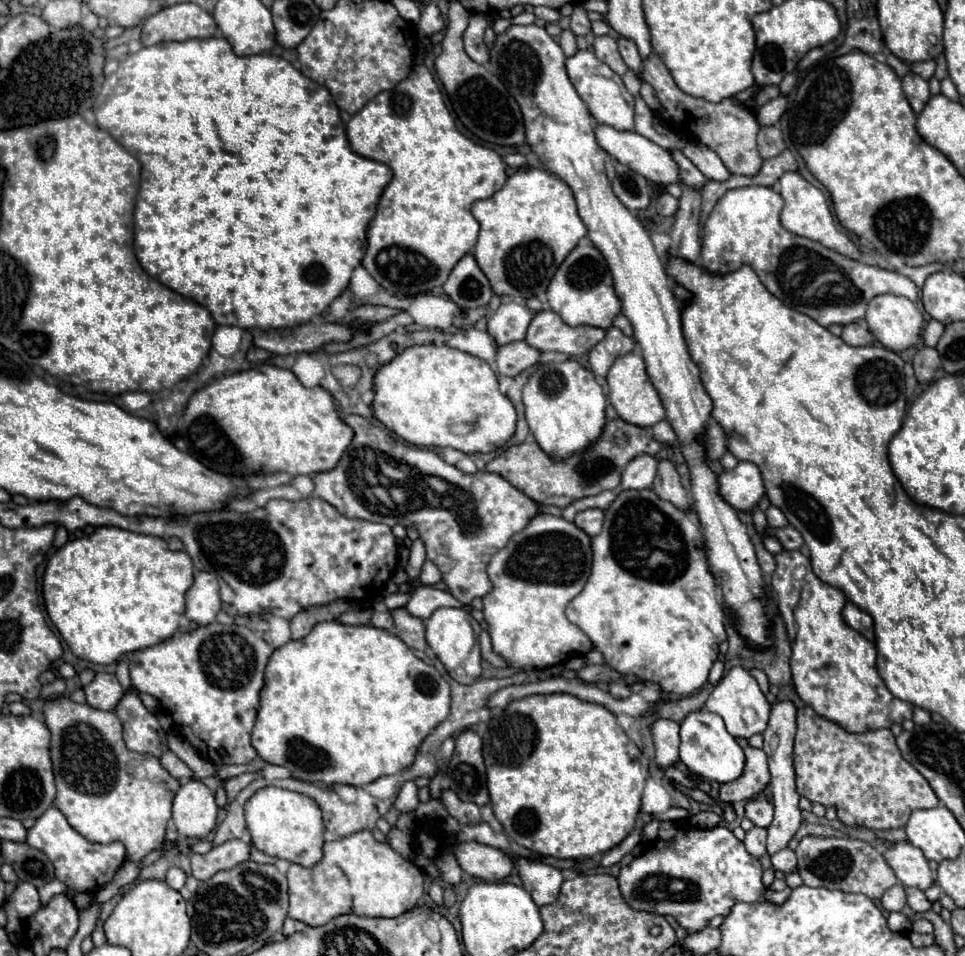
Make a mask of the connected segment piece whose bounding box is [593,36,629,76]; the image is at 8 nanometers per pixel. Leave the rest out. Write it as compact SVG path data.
M599 36L599 38L595 38L593 50L595 50L595 56L601 62L605 62L613 72L617 72L619 76L623 76L629 70L627 64L623 64L623 58L619 56L617 42L615 42L613 36Z

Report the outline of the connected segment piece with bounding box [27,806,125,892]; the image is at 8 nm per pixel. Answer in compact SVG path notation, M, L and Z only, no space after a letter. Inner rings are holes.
M57 806L47 808L47 812L35 820L33 828L27 832L27 844L45 852L47 858L55 864L55 876L61 882L65 882L69 888L79 890L79 892L97 892L101 886L105 886L115 876L119 866L125 862L123 844L89 842L73 826L69 826L67 818L61 814Z

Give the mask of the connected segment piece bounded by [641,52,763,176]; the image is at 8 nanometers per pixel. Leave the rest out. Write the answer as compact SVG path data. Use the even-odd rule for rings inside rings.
M651 52L643 60L641 78L653 86L655 96L661 102L661 110L655 112L657 118L665 120L683 138L697 140L697 142L705 144L707 148L711 148L713 152L717 152L731 174L743 174L743 176L759 174L759 168L763 164L763 158L759 156L757 142L755 142L759 124L757 124L755 114L747 106L739 104L735 98L725 98L725 100L713 104L703 98L695 98L695 96L681 92L677 88L675 80L671 78L669 70L665 68L665 64L661 62L661 58L655 52Z

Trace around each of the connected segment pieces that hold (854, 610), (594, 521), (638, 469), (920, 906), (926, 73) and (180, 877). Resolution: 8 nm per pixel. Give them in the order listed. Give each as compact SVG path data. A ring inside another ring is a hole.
M847 602L843 606L843 620L853 628L857 630L859 634L863 634L867 640L875 640L873 638L873 618L869 616L869 612L857 608L853 602Z
M583 510L575 516L575 526L587 532L591 538L601 532L603 526L603 510Z
M649 454L635 456L621 478L621 488L651 488L657 472L657 460Z
M905 888L905 892L907 892L907 904L911 906L913 912L927 912L927 910L931 910L933 902L927 900L923 890L919 890L919 888Z
M932 59L931 61L913 63L910 65L910 67L911 72L920 75L926 80L929 80L934 75L936 62L934 59Z
M171 868L171 870L167 872L165 882L167 882L173 890L181 890L183 884L185 884L185 878L187 878L187 874L185 874L183 870L179 870L179 868Z

